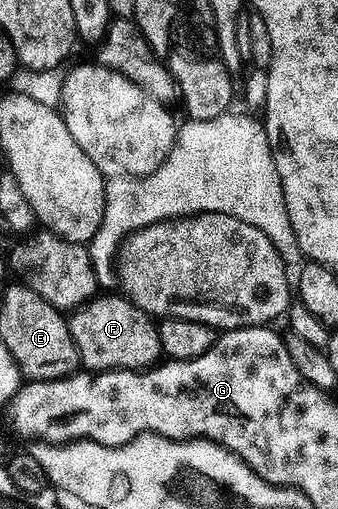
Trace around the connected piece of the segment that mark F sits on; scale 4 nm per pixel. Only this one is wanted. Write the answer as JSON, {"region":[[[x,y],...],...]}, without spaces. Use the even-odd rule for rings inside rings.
{"region":[[[96,295],[70,314],[67,327],[79,352],[79,364],[87,371],[144,370],[160,360],[159,331],[151,314],[141,311],[126,296]]]}

